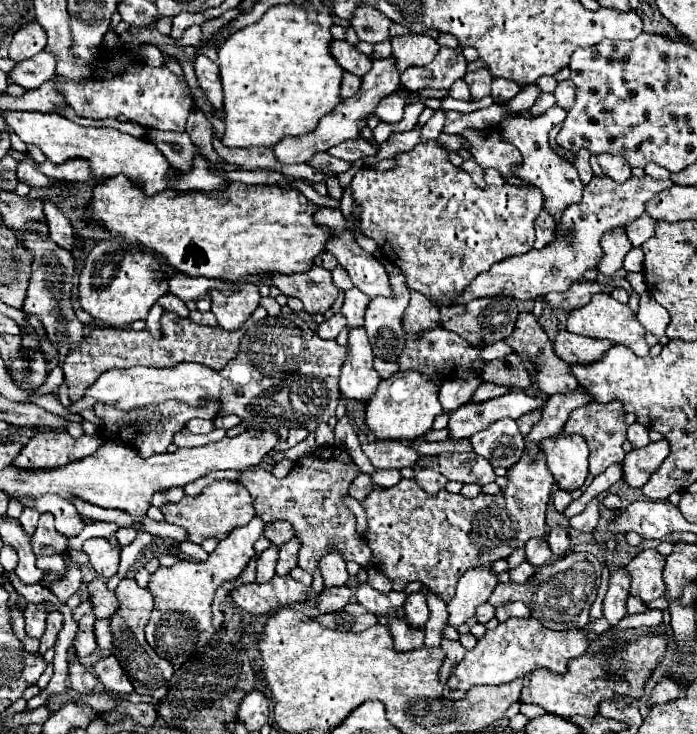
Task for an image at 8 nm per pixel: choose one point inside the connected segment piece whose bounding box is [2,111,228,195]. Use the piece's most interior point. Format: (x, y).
(111, 153)

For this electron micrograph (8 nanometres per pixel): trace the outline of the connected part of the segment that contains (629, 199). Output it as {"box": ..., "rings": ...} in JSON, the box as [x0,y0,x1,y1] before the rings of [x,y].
{"box":[458,175,672,303],"rings":[[[594,175],[592,181],[586,185],[584,189],[584,197],[582,197],[582,203],[574,203],[570,207],[564,209],[562,213],[562,219],[558,223],[558,229],[554,233],[554,241],[550,245],[546,245],[544,249],[530,249],[526,255],[518,255],[518,257],[508,257],[506,261],[500,261],[496,263],[492,269],[488,269],[486,273],[480,273],[470,287],[466,287],[466,293],[462,293],[462,301],[458,303],[468,303],[472,299],[478,299],[478,297],[494,297],[494,295],[508,295],[508,297],[514,297],[514,299],[538,299],[538,297],[544,297],[546,293],[564,293],[566,289],[570,289],[572,283],[576,281],[582,281],[584,279],[584,273],[588,269],[598,269],[598,263],[602,259],[602,247],[600,247],[600,239],[616,229],[616,227],[626,227],[628,223],[632,223],[634,219],[638,219],[642,213],[644,213],[644,207],[646,203],[658,195],[660,191],[664,189],[670,189],[672,187],[672,181],[666,179],[666,181],[658,181],[658,179],[652,179],[652,177],[642,177],[642,179],[628,179],[626,183],[616,183],[612,181],[608,175]]]}

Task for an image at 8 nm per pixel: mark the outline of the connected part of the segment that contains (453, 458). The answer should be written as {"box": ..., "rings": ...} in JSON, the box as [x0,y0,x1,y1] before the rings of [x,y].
{"box":[436,453,496,485],"rings":[[[452,453],[452,455],[438,455],[436,461],[440,465],[440,473],[444,477],[448,477],[450,481],[478,483],[478,485],[486,485],[486,483],[496,481],[490,461],[486,461],[480,455]]]}

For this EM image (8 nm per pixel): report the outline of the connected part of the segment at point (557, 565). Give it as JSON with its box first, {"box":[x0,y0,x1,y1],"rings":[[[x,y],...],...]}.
{"box":[488,551,602,629],"rings":[[[572,551],[566,557],[546,563],[524,585],[512,581],[498,583],[488,603],[492,607],[502,607],[506,603],[520,599],[532,609],[532,615],[550,629],[584,629],[590,623],[588,613],[590,613],[590,605],[596,599],[596,591],[600,587],[600,575],[602,575],[602,563],[592,553]]]}

